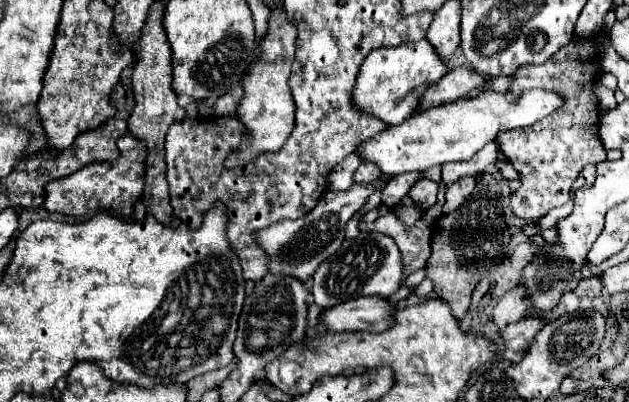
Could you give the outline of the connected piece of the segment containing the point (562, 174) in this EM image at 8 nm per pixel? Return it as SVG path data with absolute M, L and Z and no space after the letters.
M570 42L564 50L558 50L548 62L540 66L522 66L514 74L510 92L522 94L526 88L554 90L564 96L564 106L524 130L502 132L496 138L498 148L508 158L508 162L520 172L520 190L512 192L510 206L516 216L526 222L538 224L538 218L548 210L562 206L570 198L570 186L586 164L598 164L606 158L606 150L598 138L598 100L594 96L594 86L602 72L600 56L590 52L586 42Z

